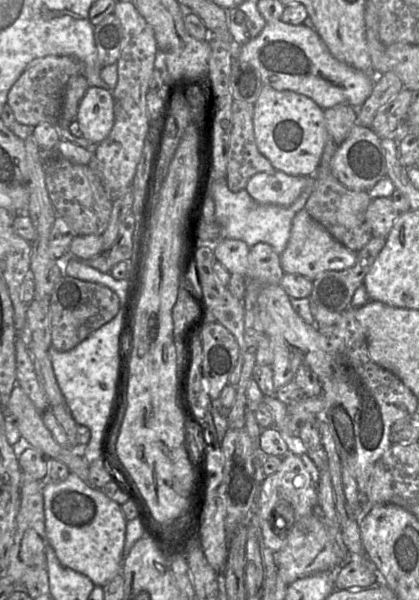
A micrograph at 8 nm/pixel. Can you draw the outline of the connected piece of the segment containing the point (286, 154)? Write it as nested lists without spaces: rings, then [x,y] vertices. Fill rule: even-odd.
[[[263,85],[254,103],[253,126],[258,150],[275,170],[298,176],[315,174],[324,151],[327,132],[324,109],[311,98]]]

